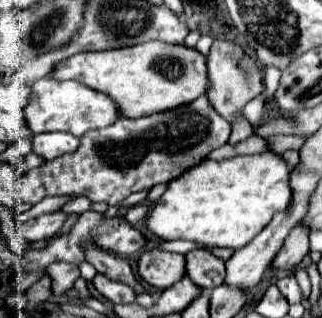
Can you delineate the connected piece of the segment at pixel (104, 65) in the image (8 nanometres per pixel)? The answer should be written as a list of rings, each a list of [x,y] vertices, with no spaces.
[[[148,41],[122,49],[76,53],[58,63],[50,77],[58,81],[74,79],[98,93],[110,95],[110,99],[118,103],[122,117],[144,117],[190,103],[202,95],[206,91],[206,59],[202,53],[186,45]]]

